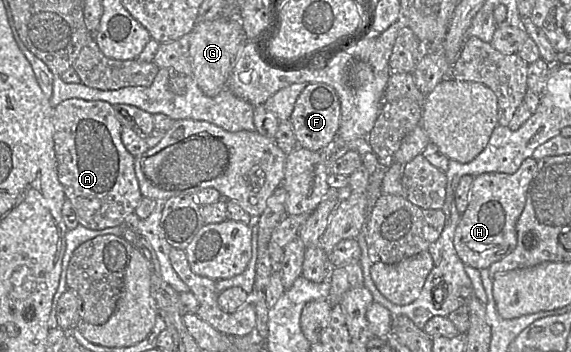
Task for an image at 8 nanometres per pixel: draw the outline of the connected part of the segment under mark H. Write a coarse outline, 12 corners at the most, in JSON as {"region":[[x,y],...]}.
{"region":[[537,160],[474,177],[453,240],[465,266],[515,249]]}

